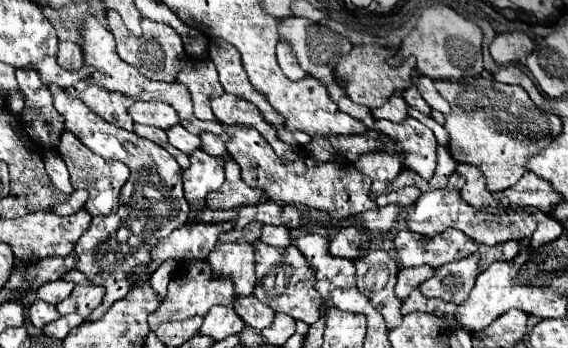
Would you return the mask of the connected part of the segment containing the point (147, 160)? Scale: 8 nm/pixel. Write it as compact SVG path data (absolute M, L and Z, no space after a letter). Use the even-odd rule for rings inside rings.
M50 85L50 91L54 95L56 111L64 117L66 131L72 131L96 155L122 161L130 169L130 181L122 187L118 211L108 217L94 217L72 251L76 257L76 269L86 273L86 277L90 277L94 285L102 285L106 289L102 305L96 307L86 319L98 321L112 307L114 301L126 297L132 287L130 273L138 265L150 261L150 249L188 221L190 205L182 191L182 179L178 177L180 165L166 149L138 137L132 131L114 127L112 123L92 113L82 101L70 97L62 87Z

